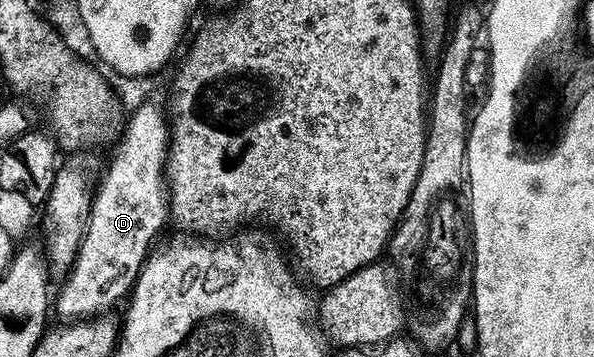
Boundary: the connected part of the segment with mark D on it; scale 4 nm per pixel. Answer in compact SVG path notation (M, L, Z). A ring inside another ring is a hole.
M143 101L135 109L135 114L127 121L127 130L123 133L123 138L119 141L119 146L115 149L115 154L111 157L111 162L106 162L105 171L107 167L107 174L102 174L101 180L98 182L97 188L94 190L94 197L92 198L91 215L88 219L88 227L84 233L84 239L80 244L79 254L76 255L75 265L72 267L70 273L62 282L63 290L59 293L59 298L54 298L53 309L60 313L60 318L63 319L90 319L106 314L107 309L111 309L119 300L122 302L124 298L130 294L131 290L135 288L135 281L139 277L139 272L143 269L143 263L147 260L147 254L153 248L155 236L163 229L163 224L166 226L169 221L169 190L165 184L165 166L167 164L167 150L169 148L169 121L165 116L165 109L158 105L155 101Z

